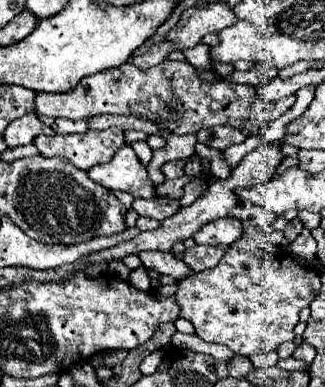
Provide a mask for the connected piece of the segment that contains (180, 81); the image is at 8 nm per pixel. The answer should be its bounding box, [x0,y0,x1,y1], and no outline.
[35,61,295,137]

